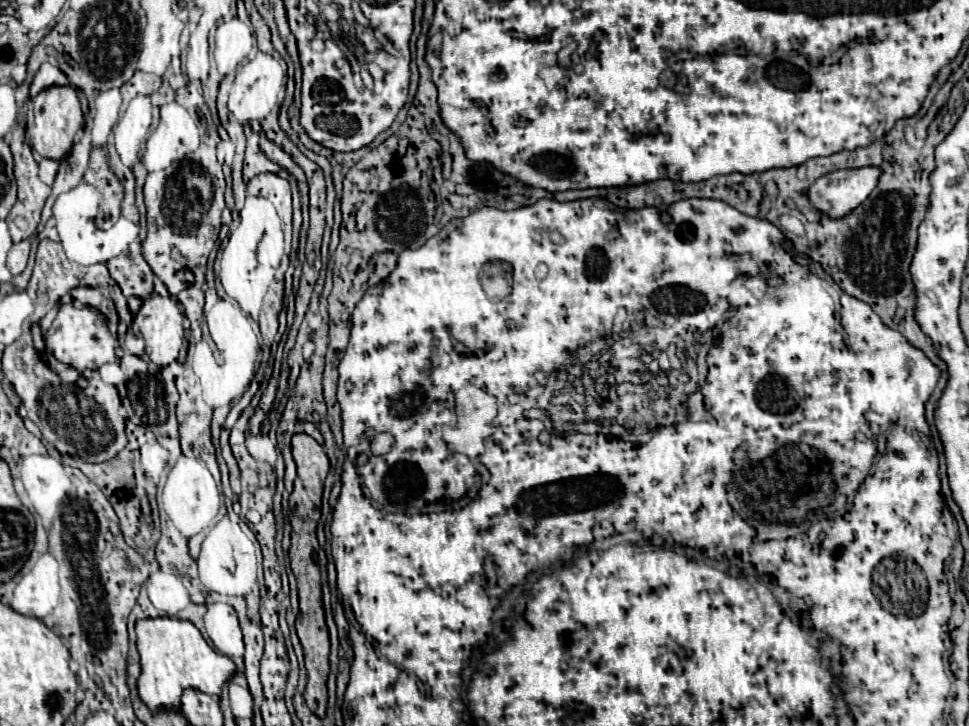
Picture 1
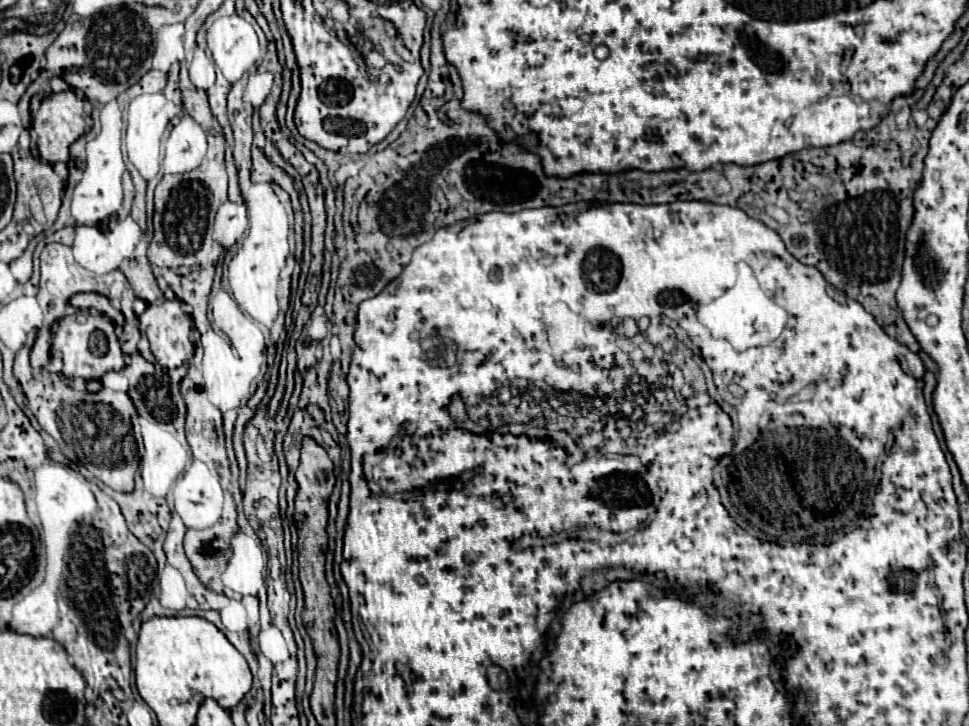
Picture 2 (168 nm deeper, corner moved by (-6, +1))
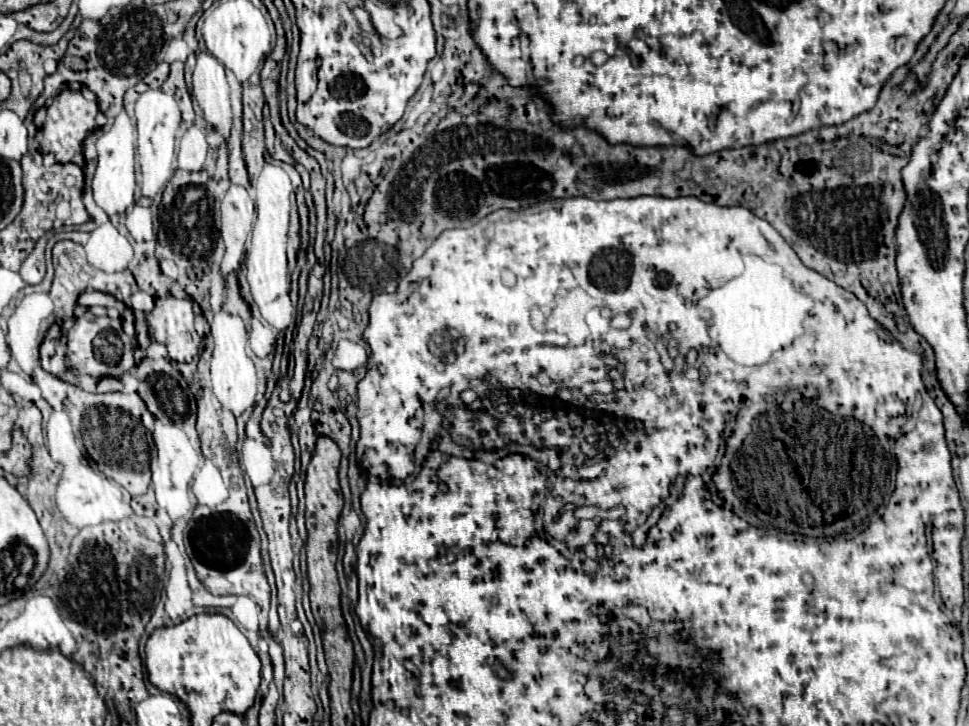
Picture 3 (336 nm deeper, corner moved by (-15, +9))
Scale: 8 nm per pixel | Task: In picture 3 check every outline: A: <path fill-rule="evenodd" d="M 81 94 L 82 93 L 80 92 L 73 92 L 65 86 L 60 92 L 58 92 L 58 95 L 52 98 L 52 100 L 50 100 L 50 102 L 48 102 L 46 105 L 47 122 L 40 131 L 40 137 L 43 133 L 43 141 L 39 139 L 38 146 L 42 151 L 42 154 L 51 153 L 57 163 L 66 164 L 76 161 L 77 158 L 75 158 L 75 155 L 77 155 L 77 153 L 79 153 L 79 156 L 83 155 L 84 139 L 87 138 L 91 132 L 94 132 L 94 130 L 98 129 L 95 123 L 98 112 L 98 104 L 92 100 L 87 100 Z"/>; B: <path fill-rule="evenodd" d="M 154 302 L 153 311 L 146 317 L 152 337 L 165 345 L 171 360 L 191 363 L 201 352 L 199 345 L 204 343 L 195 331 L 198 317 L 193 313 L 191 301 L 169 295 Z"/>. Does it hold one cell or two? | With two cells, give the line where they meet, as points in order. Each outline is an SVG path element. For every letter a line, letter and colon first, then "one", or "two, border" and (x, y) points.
A: one
B: one

